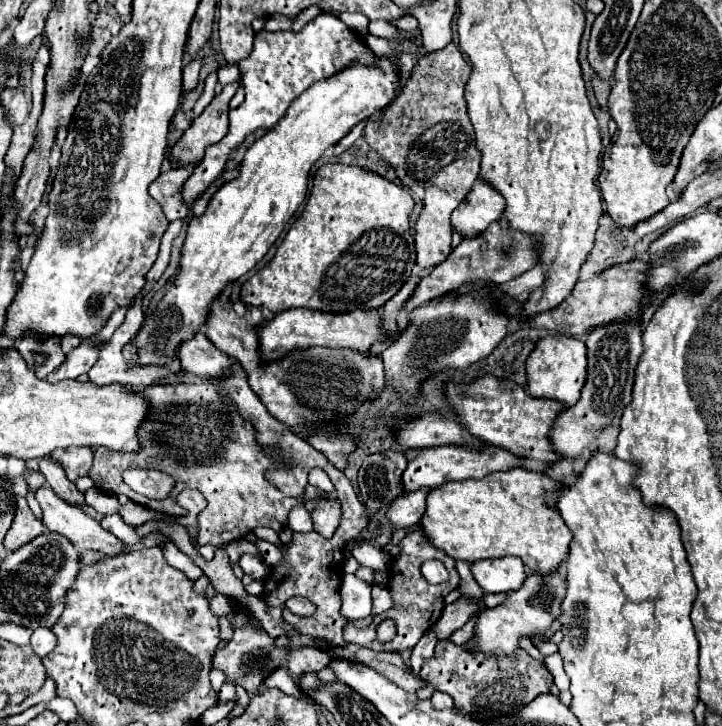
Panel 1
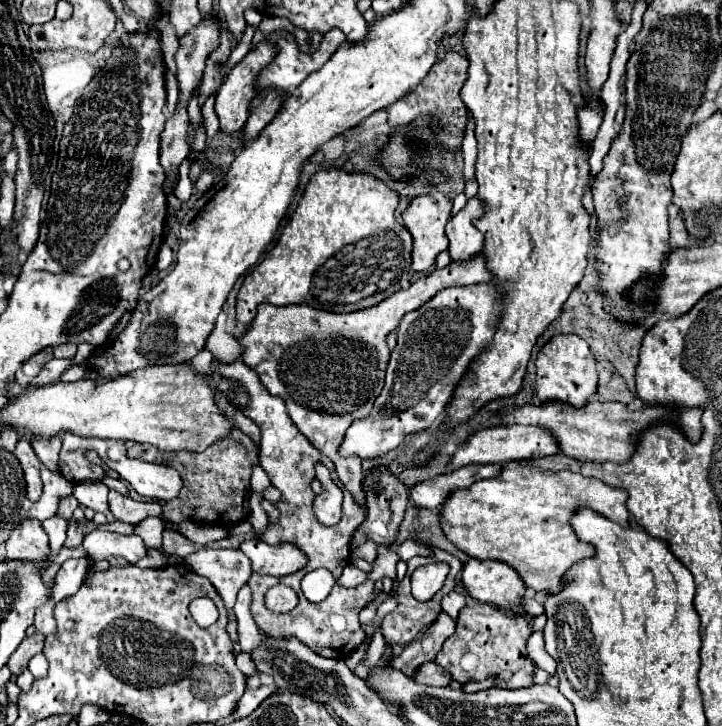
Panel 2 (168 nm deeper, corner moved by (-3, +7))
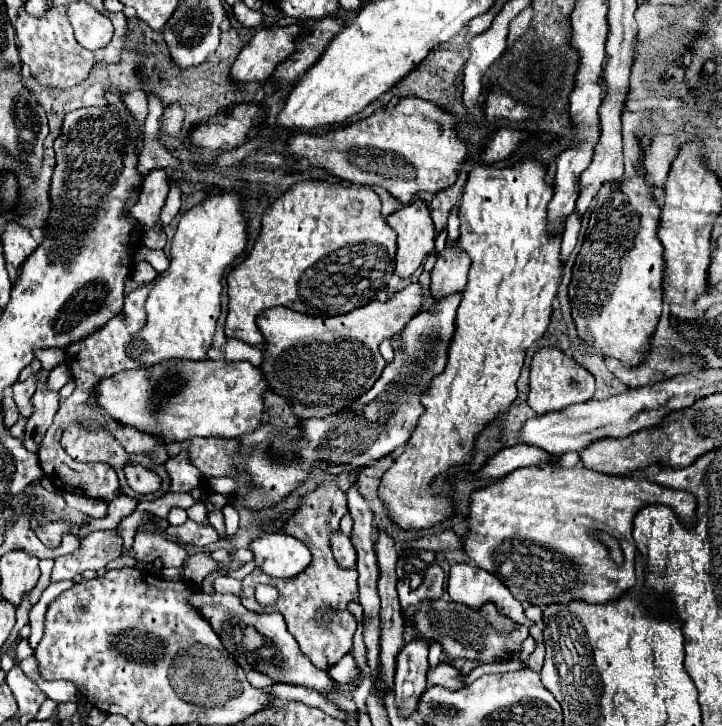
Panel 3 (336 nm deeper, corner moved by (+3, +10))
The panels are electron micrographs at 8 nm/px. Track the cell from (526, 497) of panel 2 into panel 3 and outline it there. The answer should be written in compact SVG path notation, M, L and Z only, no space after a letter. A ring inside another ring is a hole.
M528 466L528 468L520 468L520 470L514 470L512 474L508 474L502 482L496 482L496 484L490 484L482 490L476 490L472 492L472 504L470 504L470 518L468 518L468 534L464 536L464 544L466 544L466 554L468 558L480 566L482 570L494 574L500 578L500 582L512 592L512 596L520 602L526 602L526 604L534 604L534 606L550 606L550 604L566 604L566 602L574 602L574 600L582 600L582 602L588 602L588 604L606 604L610 600L618 600L620 596L624 596L632 586L634 586L634 562L636 562L636 546L632 542L632 520L636 516L636 512L648 504L664 504L668 508L674 510L674 514L678 516L678 520L682 524L692 524L692 520L696 520L696 498L690 494L690 492L684 492L684 490L674 490L674 488L666 488L666 486L660 486L648 478L632 478L632 476L606 476L606 474L600 474L600 472L594 472L594 470L588 470L588 468L572 468L572 470L566 470L566 468L560 468L560 466ZM590 530L594 532L606 532L610 534L612 538L616 538L620 542L620 548L624 552L624 564L616 564L612 558L610 558L610 552L606 548L606 544L602 544L598 538L594 538L590 534Z

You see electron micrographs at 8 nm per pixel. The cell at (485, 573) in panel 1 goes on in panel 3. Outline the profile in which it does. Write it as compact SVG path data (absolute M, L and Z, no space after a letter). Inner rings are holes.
M454 564L450 568L448 594L452 600L462 602L474 610L482 608L486 602L492 602L502 616L516 620L516 624L530 624L524 616L524 608L514 596L496 580L496 576L484 572L474 564Z

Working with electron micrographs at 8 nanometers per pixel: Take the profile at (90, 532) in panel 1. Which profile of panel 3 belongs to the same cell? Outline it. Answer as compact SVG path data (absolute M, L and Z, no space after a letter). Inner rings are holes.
M138 532L134 538L134 546L130 550L124 548L122 554L132 556L132 558L146 562L146 564L160 558L166 568L182 566L186 556L188 556L180 542L168 538L160 532Z

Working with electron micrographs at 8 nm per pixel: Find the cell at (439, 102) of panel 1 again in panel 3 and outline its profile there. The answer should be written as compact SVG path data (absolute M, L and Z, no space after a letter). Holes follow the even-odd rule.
M416 200L390 214L386 222L398 236L394 274L400 278L410 278L434 250L436 230L428 206L422 200Z

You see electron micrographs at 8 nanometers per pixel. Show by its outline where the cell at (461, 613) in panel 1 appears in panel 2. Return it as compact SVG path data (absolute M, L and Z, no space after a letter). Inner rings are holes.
M442 611L438 619L424 631L424 635L418 641L406 645L400 657L388 659L390 667L400 669L404 671L404 675L410 677L422 663L434 661L436 653L442 649L444 641L454 633L454 629L456 629L456 621Z

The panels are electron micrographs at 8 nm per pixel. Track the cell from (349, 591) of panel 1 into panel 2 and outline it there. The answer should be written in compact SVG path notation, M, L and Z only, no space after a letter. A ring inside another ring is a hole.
M348 563L348 567L344 569L344 573L342 573L340 579L338 579L338 583L340 583L342 587L358 587L358 585L362 585L364 581L366 581L366 573L360 571L360 569L356 569L352 563Z

